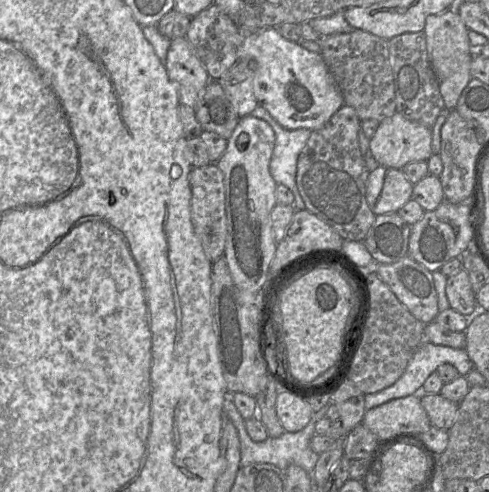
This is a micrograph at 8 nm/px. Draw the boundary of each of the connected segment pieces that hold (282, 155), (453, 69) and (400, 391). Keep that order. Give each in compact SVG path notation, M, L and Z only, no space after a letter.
M259 104L250 115L266 121L273 128L276 139L269 164L270 174L276 184L283 184L291 190L294 196L294 209L305 209L296 184L296 171L298 157L312 131L307 128L285 129Z
M455 8L429 15L423 32L426 36L427 55L429 63L439 82L439 89L445 107L455 109L460 94L472 79L470 73L473 48L469 43L468 28Z
M422 342L399 379L391 386L375 393L364 394L365 409L371 409L392 399L421 393L428 376L443 363L452 364L460 375L466 375L473 367L465 349Z

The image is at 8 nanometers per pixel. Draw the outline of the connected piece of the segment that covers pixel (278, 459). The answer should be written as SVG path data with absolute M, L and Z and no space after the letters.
M228 394L223 403L223 415L233 423L237 430L240 441L240 466L243 467L252 463L270 463L285 470L289 465L294 464L300 466L308 473L311 473L318 460L319 454L315 453L310 448L310 439L315 434L316 422L326 415L331 404L332 403L329 401L320 410L313 412L310 421L302 430L297 432L284 431L278 437L267 437L264 441L255 442L247 433L245 419L237 410L232 400L232 394Z

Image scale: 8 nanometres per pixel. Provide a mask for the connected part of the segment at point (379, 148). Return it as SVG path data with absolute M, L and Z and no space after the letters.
M396 112L379 122L369 148L379 165L402 169L407 163L432 156L431 137L430 128Z

